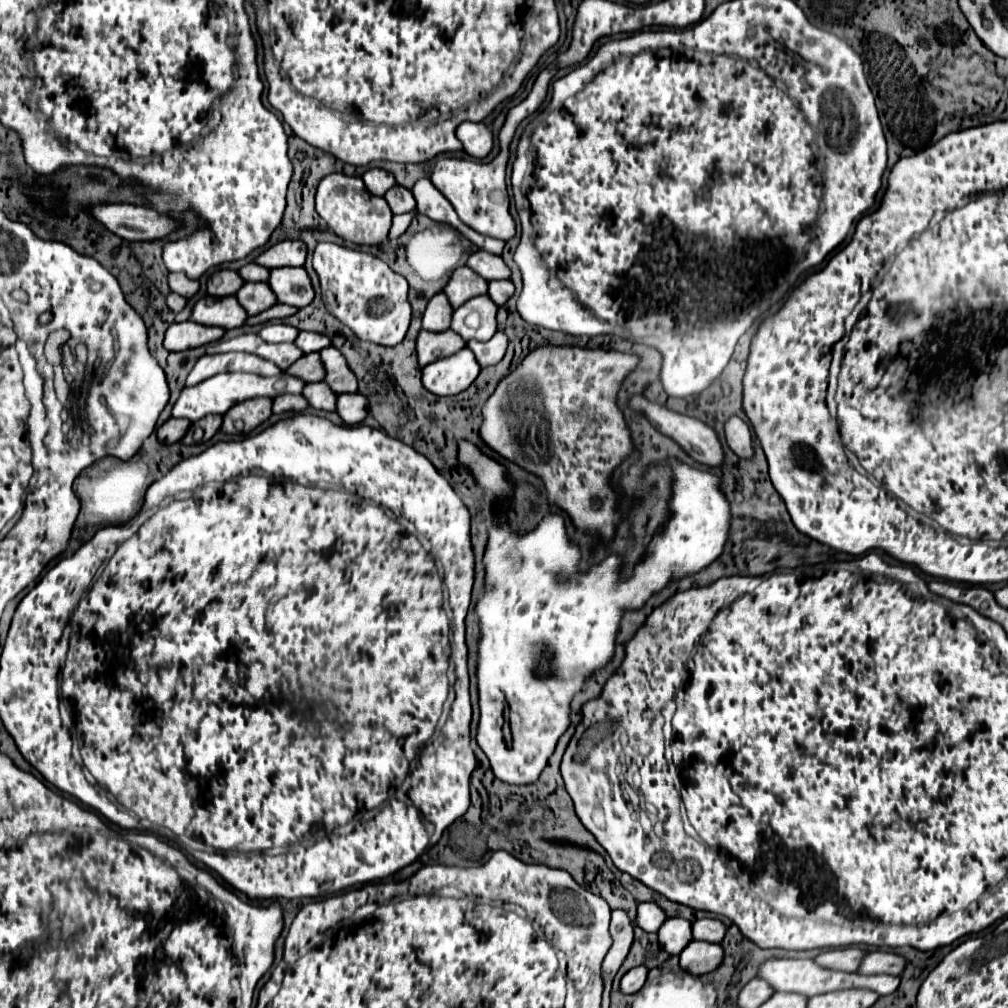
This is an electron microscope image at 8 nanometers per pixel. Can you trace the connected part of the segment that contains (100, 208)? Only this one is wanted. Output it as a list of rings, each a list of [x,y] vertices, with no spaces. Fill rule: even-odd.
[[[96,204],[90,208],[90,214],[110,232],[128,242],[164,238],[176,228],[176,222],[168,216],[160,216],[152,208],[134,204]]]

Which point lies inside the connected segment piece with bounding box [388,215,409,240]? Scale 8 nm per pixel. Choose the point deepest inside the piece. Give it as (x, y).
(398, 227)

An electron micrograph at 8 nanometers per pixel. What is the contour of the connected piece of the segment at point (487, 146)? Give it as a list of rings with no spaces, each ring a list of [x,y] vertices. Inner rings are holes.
[[[462,122],[456,128],[456,136],[474,158],[484,158],[492,150],[492,132],[482,122]]]

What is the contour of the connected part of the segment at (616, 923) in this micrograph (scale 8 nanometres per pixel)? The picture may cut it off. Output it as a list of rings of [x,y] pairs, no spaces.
[[[612,910],[612,920],[610,920],[610,936],[612,936],[612,946],[602,962],[602,980],[604,988],[612,988],[612,980],[624,962],[632,938],[634,938],[634,926],[628,920],[624,910]]]

